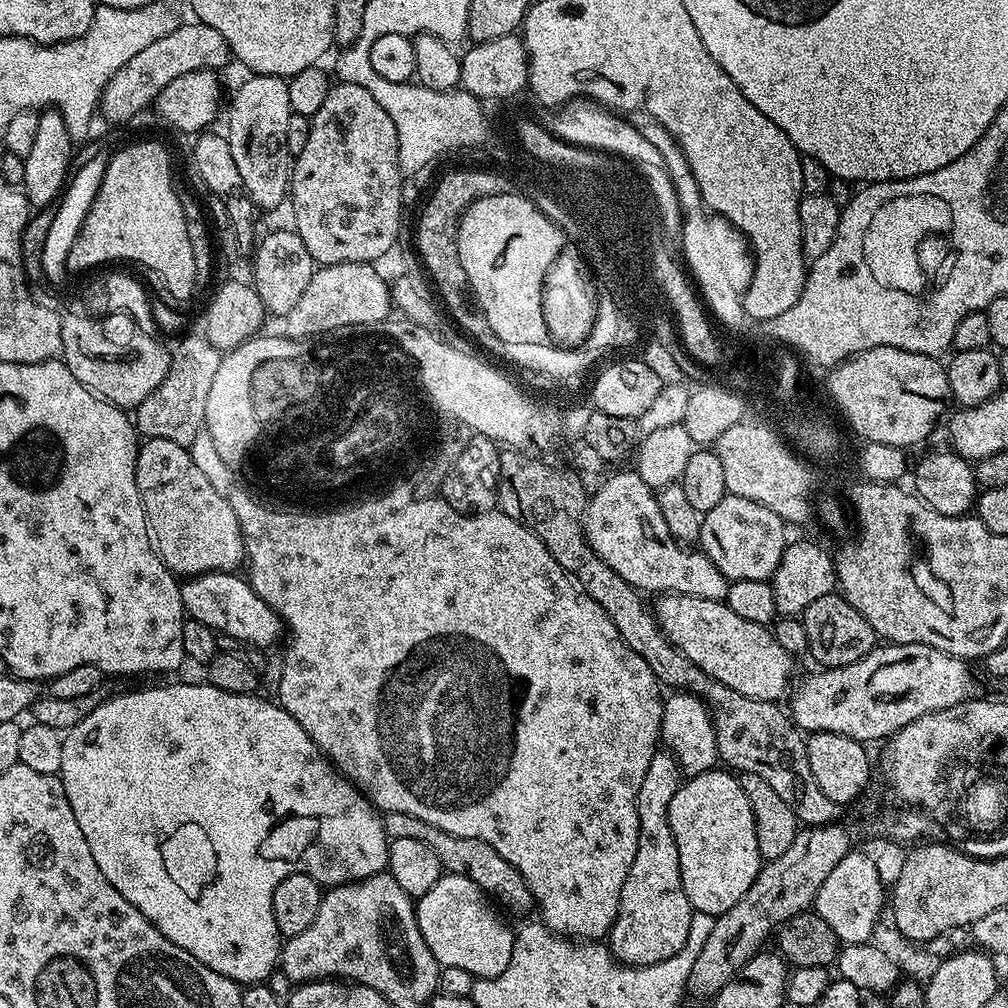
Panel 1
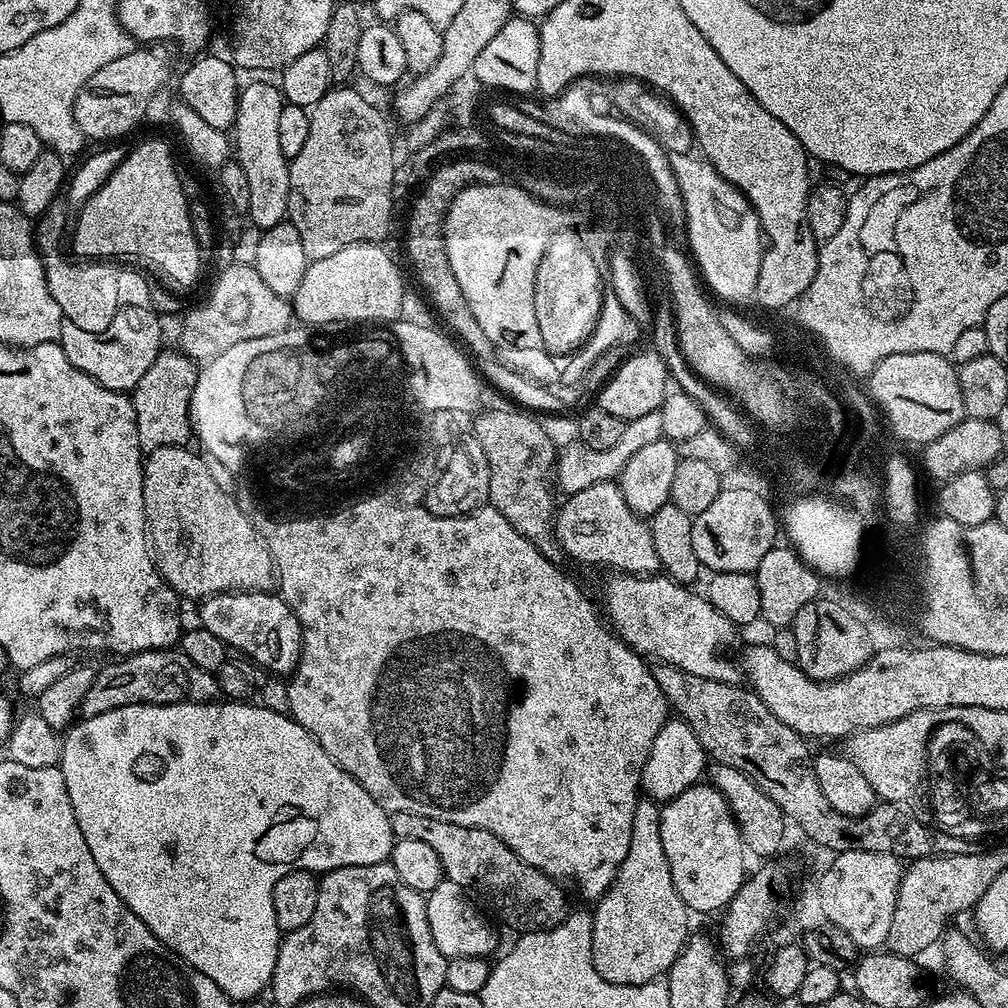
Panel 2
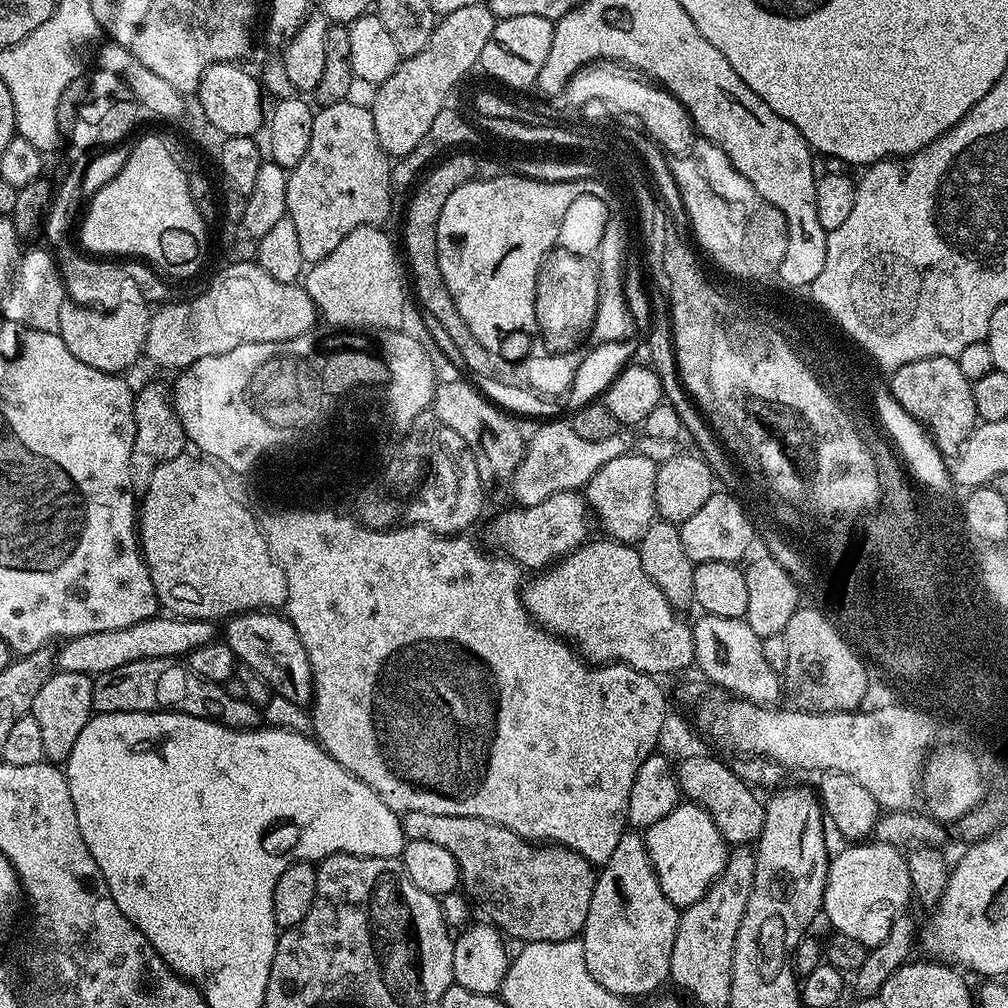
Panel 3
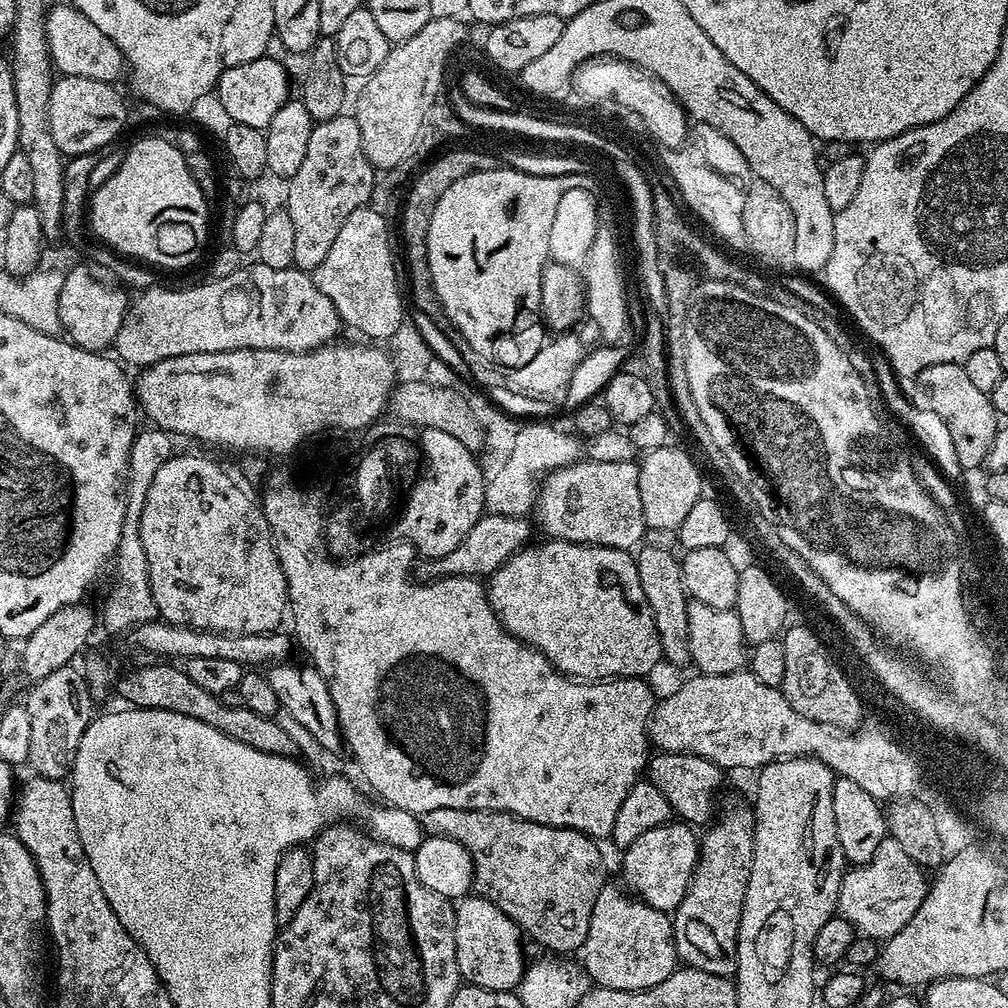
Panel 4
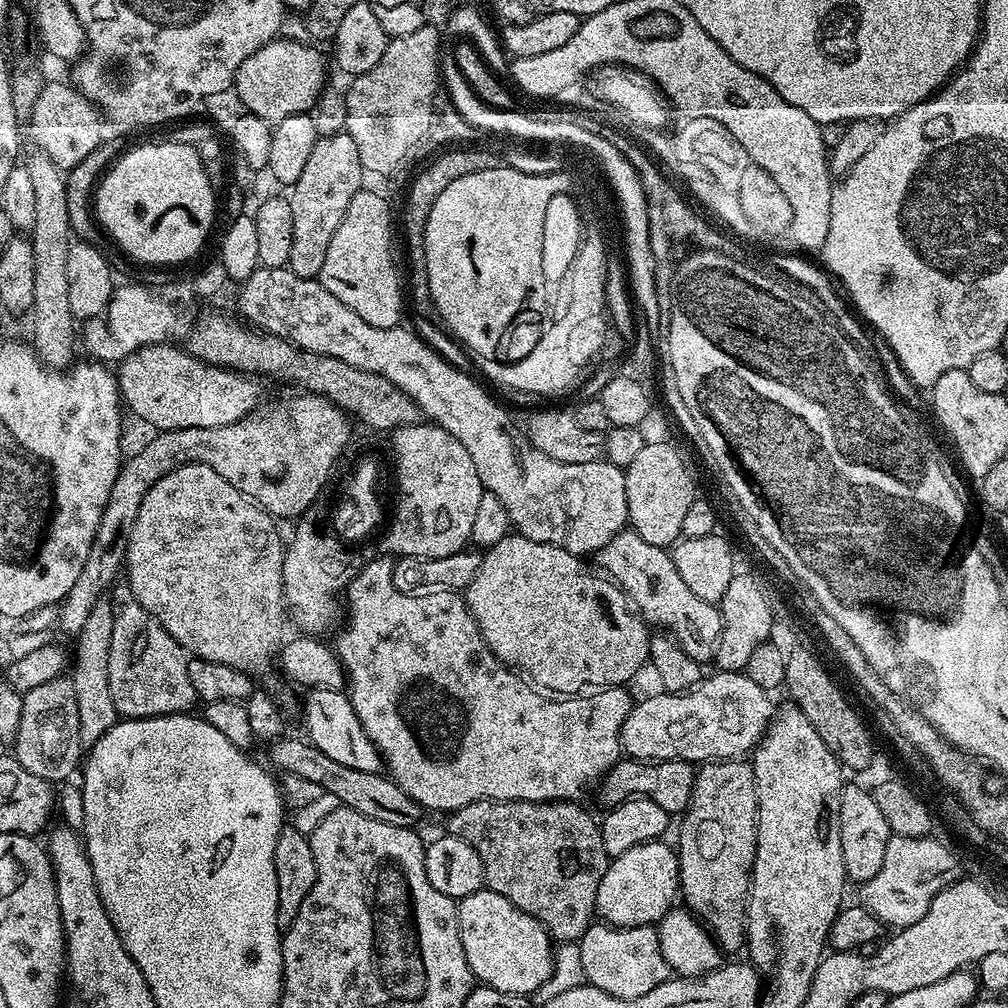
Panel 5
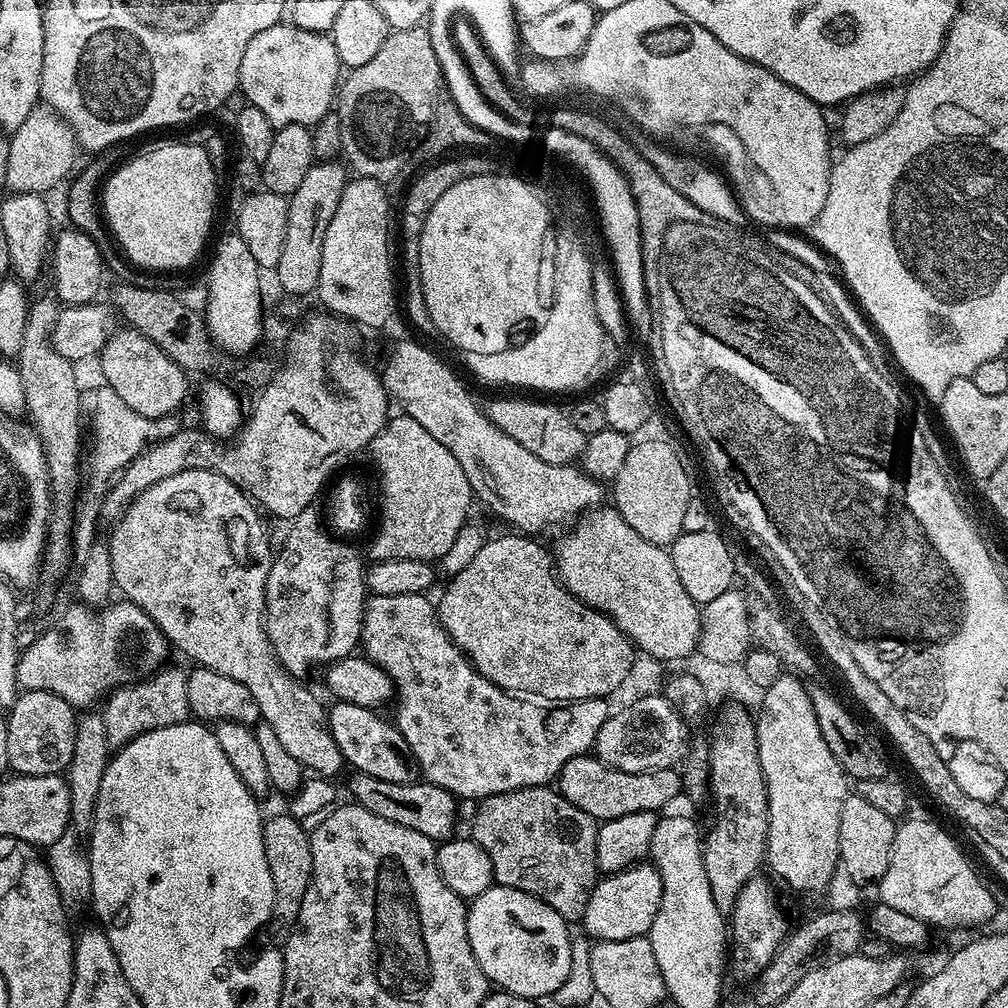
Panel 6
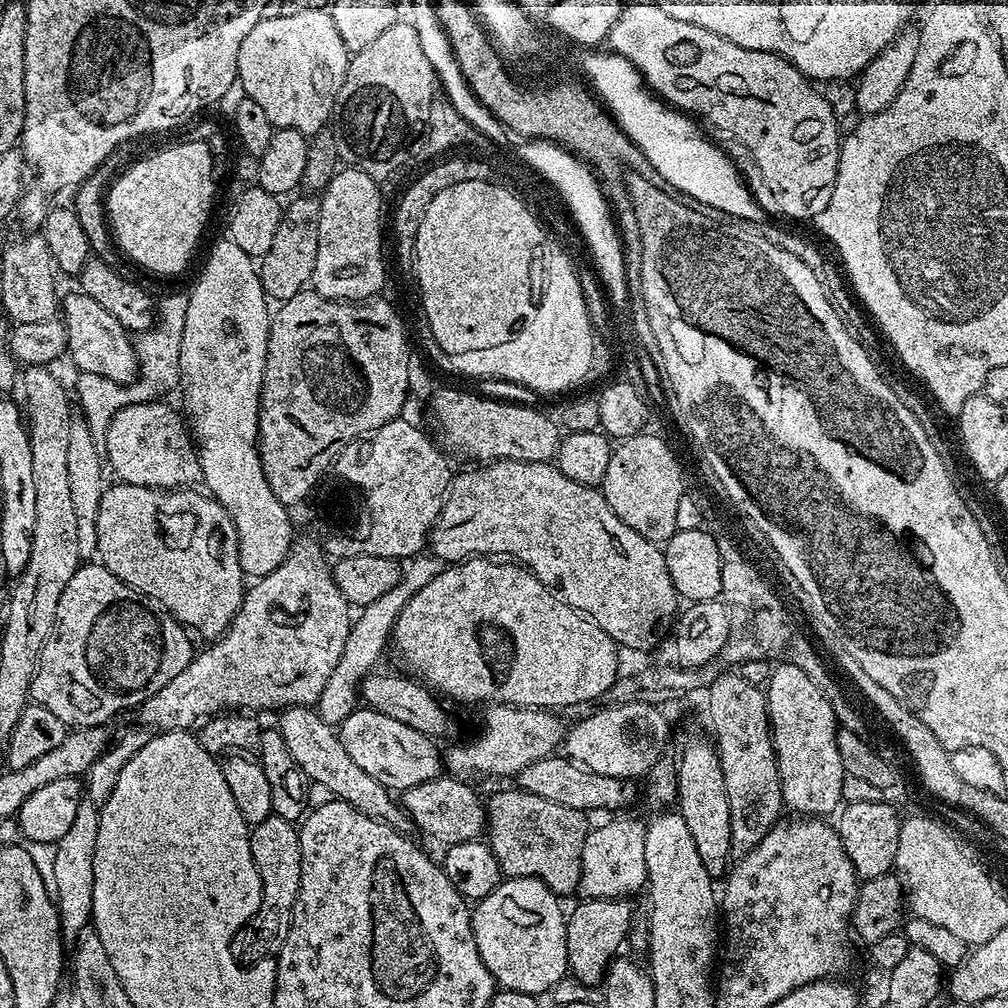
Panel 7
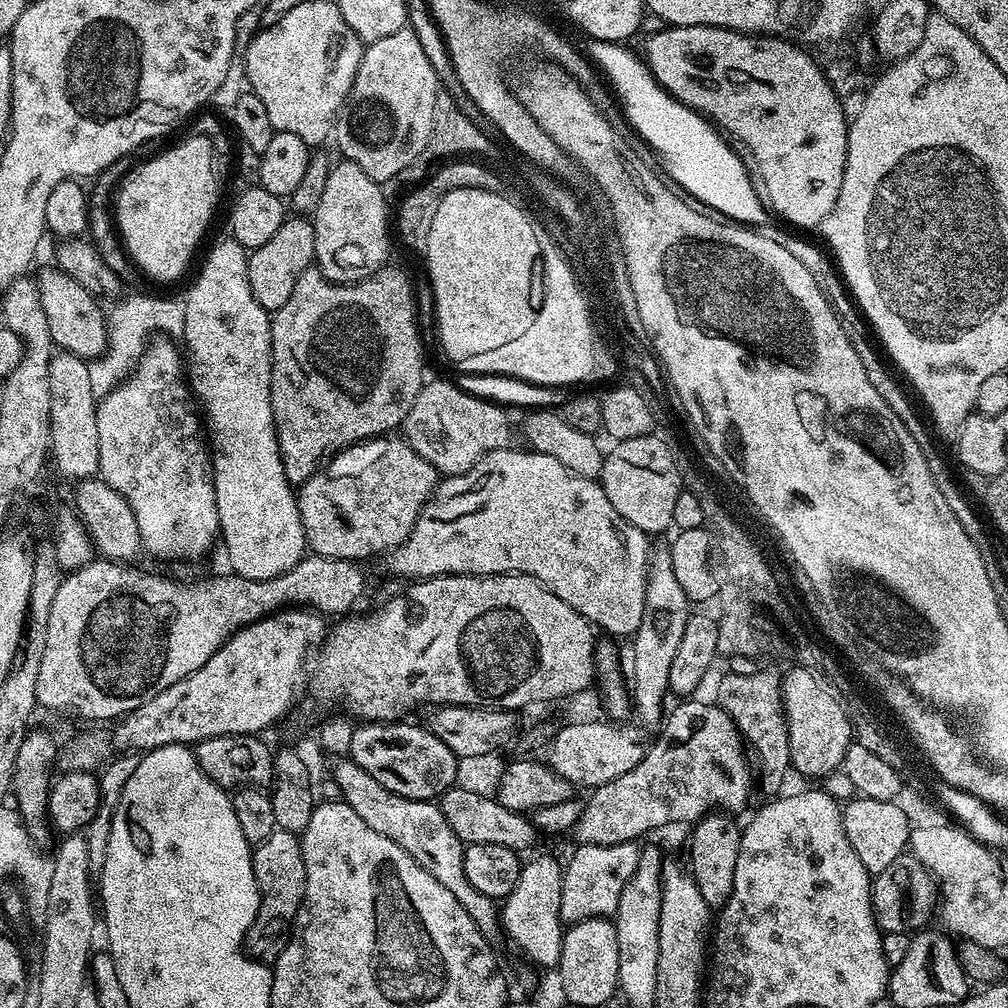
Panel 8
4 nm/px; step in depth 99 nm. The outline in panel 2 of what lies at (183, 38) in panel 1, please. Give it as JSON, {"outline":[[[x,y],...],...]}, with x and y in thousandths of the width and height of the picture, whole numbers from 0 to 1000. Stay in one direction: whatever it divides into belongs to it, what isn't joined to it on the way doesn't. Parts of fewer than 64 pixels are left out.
{"outline":[[[159,42],[132,47],[129,54],[113,58],[113,62],[101,65],[101,69],[97,69],[97,73],[83,83],[83,88],[75,95],[71,112],[88,140],[118,140],[115,138],[125,134],[146,113],[151,98],[167,79],[167,63],[171,56],[163,48],[166,47]]]}

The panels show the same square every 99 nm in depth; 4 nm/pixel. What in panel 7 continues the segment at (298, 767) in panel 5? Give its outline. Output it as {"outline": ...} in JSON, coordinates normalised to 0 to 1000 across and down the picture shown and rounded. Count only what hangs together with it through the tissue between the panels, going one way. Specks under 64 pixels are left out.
{"outline":[[[438,768],[427,776],[421,776],[419,780],[404,782],[399,788],[399,801],[408,816],[414,817],[429,833],[434,833],[437,839],[453,837],[454,835],[466,835],[475,833],[482,825],[482,798],[476,790],[464,778],[459,778],[459,773],[448,768]]]}

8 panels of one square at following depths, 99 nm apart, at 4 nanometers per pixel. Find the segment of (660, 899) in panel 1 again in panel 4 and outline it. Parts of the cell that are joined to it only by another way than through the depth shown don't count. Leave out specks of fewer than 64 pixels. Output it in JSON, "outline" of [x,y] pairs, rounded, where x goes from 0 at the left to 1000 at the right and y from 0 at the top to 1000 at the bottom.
{"outline":[[[607,875],[600,876],[598,883],[593,887],[593,895],[589,895],[589,907],[585,907],[585,923],[581,923],[581,935],[577,941],[578,948],[577,959],[588,977],[605,982],[629,982],[630,984],[636,984],[645,978],[653,978],[653,974],[661,974],[661,970],[665,970],[665,966],[670,964],[673,959],[671,931],[667,927],[667,909],[657,903],[649,903],[649,899],[639,896],[634,891],[628,891],[618,880],[610,881]]]}

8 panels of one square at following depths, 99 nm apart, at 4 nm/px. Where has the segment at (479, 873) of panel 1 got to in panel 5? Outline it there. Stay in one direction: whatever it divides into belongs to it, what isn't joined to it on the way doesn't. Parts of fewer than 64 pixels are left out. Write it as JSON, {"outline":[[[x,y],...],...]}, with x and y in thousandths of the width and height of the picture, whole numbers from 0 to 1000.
{"outline":[[[475,794],[458,800],[443,811],[443,824],[466,835],[478,851],[480,881],[498,887],[514,903],[526,907],[543,923],[549,934],[574,934],[575,928],[585,920],[591,909],[593,875],[603,862],[604,848],[597,839],[597,827],[592,811],[587,811],[571,796],[518,796],[517,794]]]}

